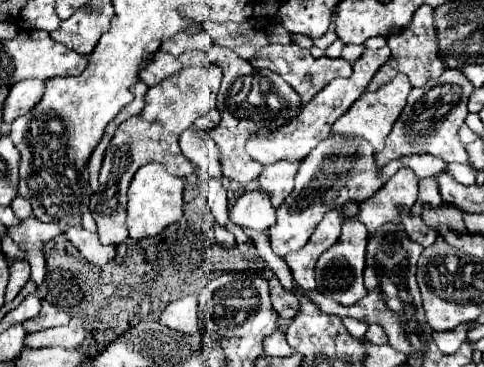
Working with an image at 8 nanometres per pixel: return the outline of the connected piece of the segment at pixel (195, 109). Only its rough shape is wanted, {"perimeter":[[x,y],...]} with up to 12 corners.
{"perimeter":[[186,67],[120,123],[90,199],[102,245],[128,239],[142,165],[194,173],[178,137],[216,107],[222,69]]}

